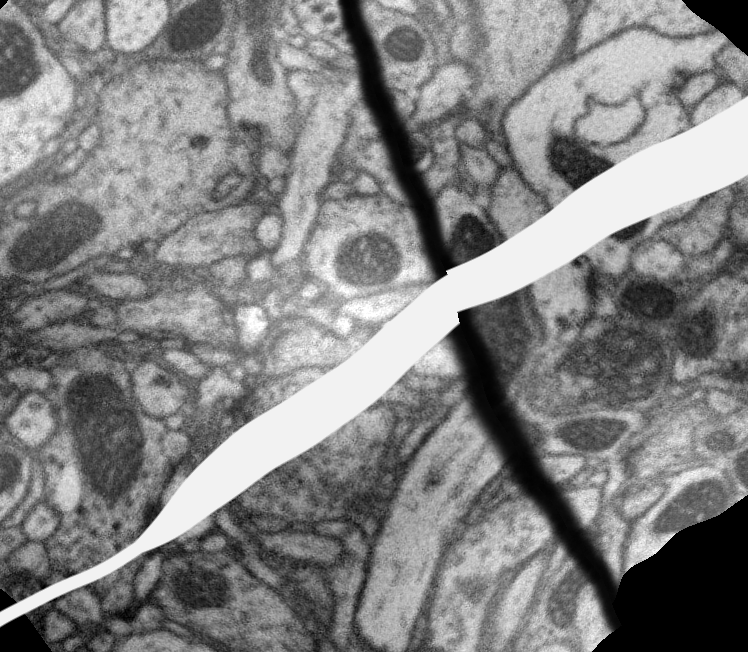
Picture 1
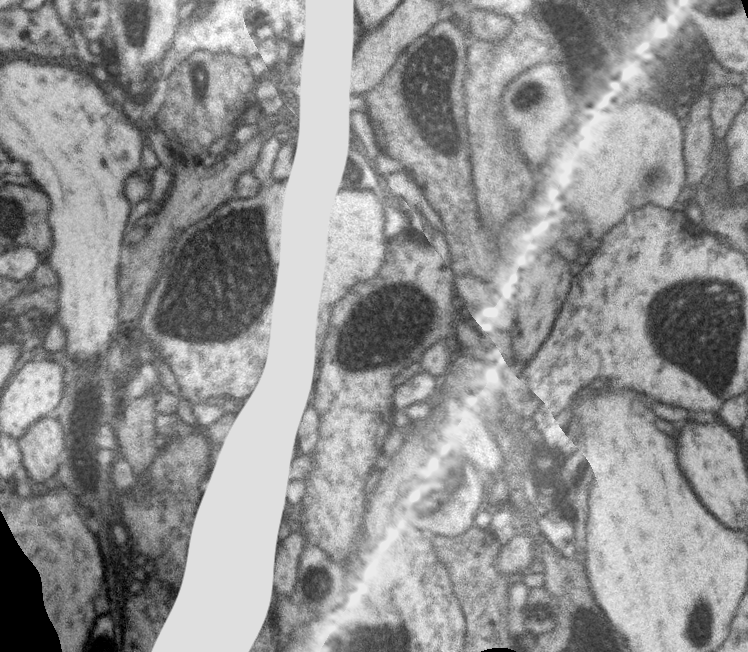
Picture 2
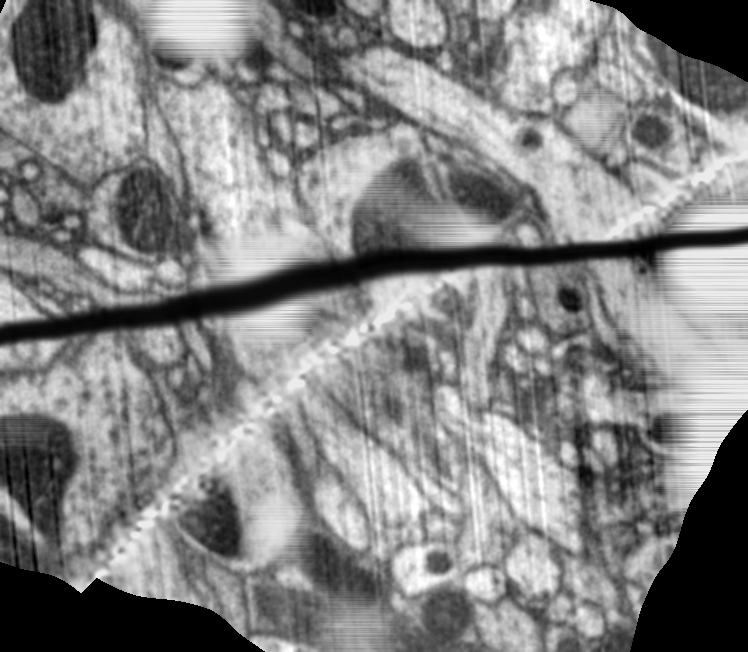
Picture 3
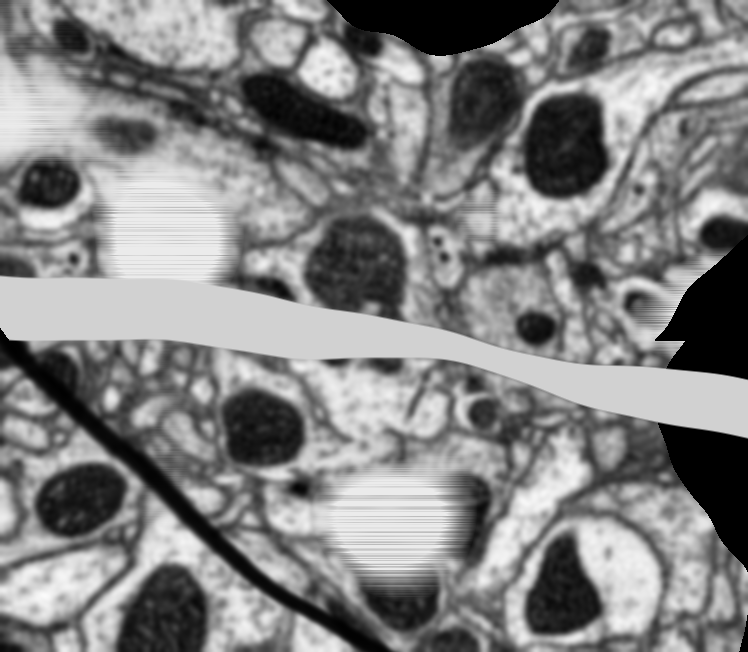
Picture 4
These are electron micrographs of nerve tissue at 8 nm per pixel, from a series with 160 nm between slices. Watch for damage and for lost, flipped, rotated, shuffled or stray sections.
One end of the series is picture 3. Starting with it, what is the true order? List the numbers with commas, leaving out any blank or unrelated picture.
3, 2, 4, 1

